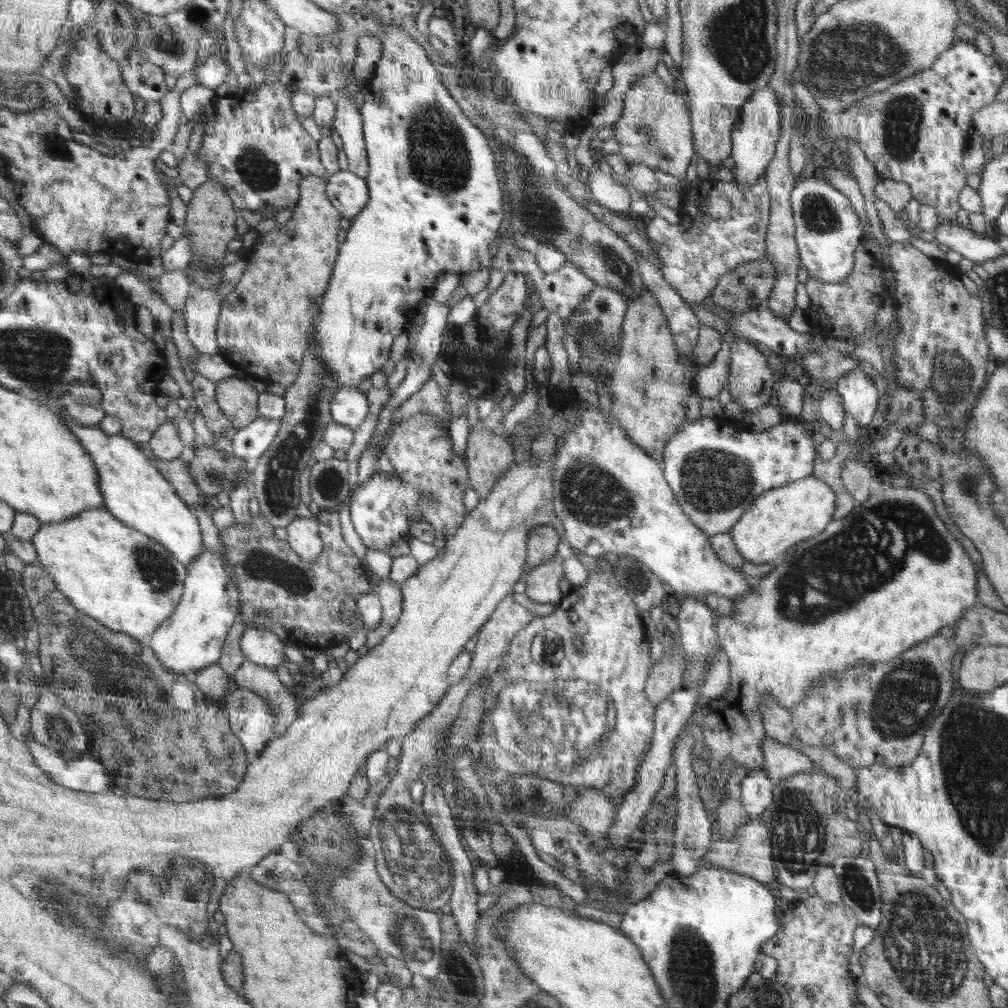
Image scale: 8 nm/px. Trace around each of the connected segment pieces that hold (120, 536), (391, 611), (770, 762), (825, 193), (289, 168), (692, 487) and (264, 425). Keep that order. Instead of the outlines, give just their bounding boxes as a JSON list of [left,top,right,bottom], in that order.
[[32,508,189,640],[366,578,403,648],[760,736,814,784],[790,175,862,283],[200,80,324,211],[664,418,816,536],[233,417,280,462]]

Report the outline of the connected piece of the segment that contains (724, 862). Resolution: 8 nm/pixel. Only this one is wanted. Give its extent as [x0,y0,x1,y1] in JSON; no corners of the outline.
[702,819,776,883]

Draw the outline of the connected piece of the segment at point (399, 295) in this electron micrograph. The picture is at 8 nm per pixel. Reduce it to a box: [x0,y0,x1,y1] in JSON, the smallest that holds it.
[309,26,504,387]

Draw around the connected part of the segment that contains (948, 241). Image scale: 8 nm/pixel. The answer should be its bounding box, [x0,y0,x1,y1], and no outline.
[934,222,1005,262]

